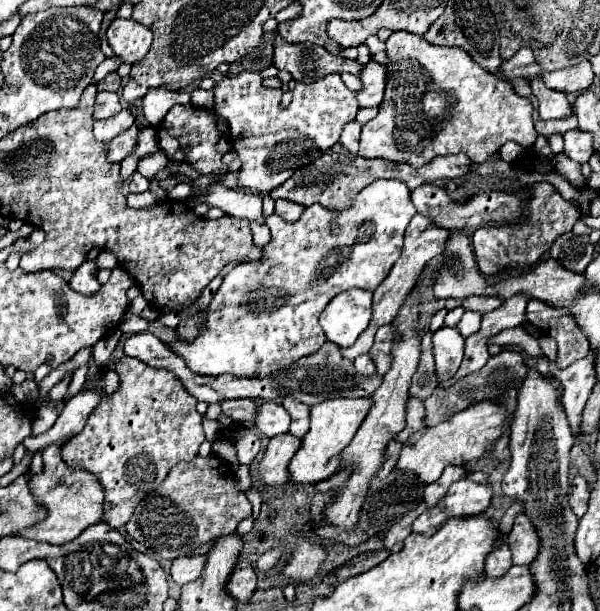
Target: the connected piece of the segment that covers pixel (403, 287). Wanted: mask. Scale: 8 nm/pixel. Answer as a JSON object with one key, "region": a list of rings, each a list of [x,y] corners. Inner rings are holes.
{"region":[[[416,214],[408,228],[406,228],[406,234],[404,234],[404,248],[402,248],[402,256],[396,260],[396,264],[392,266],[390,274],[384,278],[384,282],[374,290],[374,298],[372,298],[372,320],[368,324],[368,328],[358,336],[356,344],[354,346],[348,346],[348,348],[340,348],[340,354],[348,360],[354,360],[358,358],[360,354],[366,354],[374,342],[374,334],[380,326],[384,324],[390,324],[400,308],[400,304],[404,302],[404,296],[414,288],[416,280],[418,280],[418,274],[420,270],[436,256],[436,254],[442,254],[444,252],[444,246],[446,246],[446,238],[448,238],[448,230],[442,230],[438,226],[434,226],[426,216],[422,214]]]}

